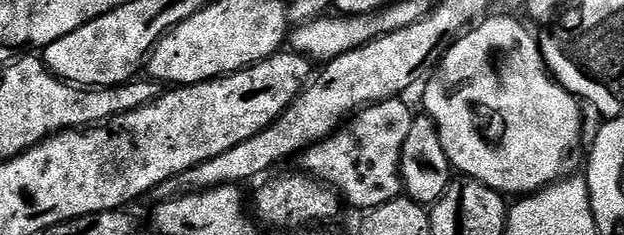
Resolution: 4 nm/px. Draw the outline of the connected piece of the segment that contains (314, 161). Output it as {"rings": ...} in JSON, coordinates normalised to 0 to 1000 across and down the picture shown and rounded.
{"rings":[[[644,413],[620,417],[615,434],[596,434],[580,468],[563,489],[537,566],[529,570],[519,604],[506,604],[487,638],[482,660],[484,719],[500,757],[511,762],[522,791],[532,791],[545,847],[577,902],[601,894],[611,868],[623,868],[623,851],[641,838],[647,821],[643,749],[643,630],[649,630],[649,579],[655,579],[655,545],[662,472],[646,438]]]}

